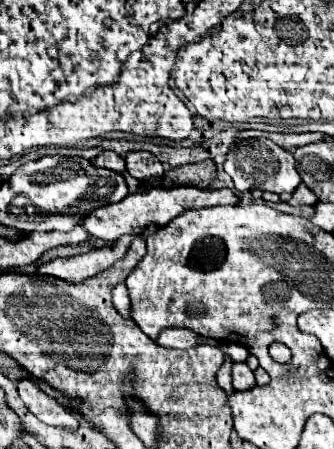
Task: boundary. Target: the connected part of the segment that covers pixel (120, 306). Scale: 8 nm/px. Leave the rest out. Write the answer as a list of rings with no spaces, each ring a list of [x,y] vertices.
[[[118,284],[118,286],[114,288],[112,300],[114,300],[116,310],[118,310],[122,316],[130,318],[130,298],[128,298],[128,290],[126,290],[124,284]]]

